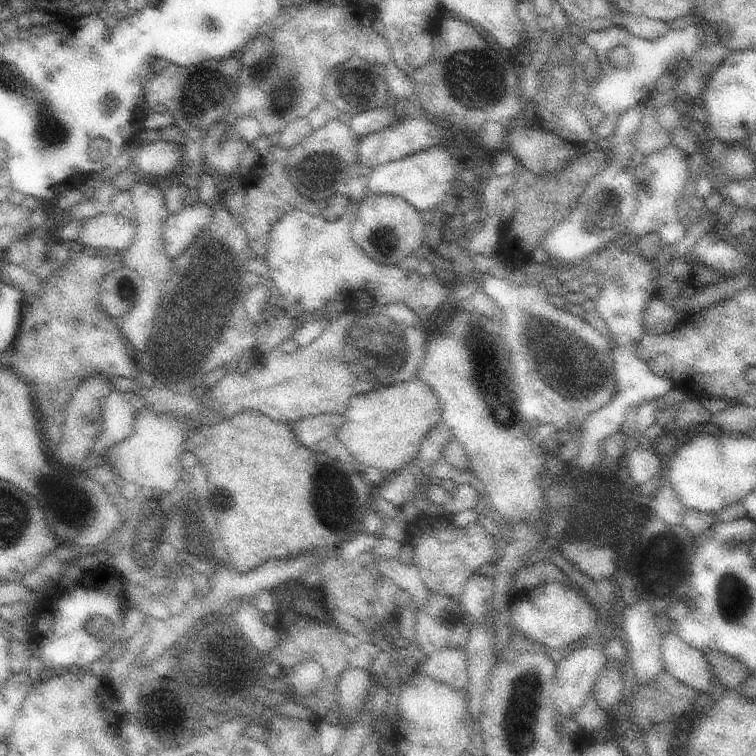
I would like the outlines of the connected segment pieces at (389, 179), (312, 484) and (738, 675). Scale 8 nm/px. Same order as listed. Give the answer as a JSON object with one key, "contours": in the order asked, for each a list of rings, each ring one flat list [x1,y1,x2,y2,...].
{"contours":[[[429,148,413,156,407,156,399,162,389,162,385,166,377,166,375,170,371,170,371,174,365,176,365,192,375,196,401,196,405,202,409,202,413,208,425,214,425,210,439,208,443,198,451,194,453,184,459,178,457,174,463,168,463,158,457,158,445,148]],[[243,410,219,424,201,424,191,432,185,450,191,452,205,470,211,490,211,506,215,510,217,534,225,554,239,574,247,574,267,560,283,560,299,552,331,552,343,540,353,540,363,534,361,516,369,502,369,486,357,474,357,464,339,464,323,452,311,452,297,442,291,428,283,422,273,422,267,416]],[[699,648,699,652,703,654,703,658,707,660,707,664,711,666,711,672,715,674,715,678,723,686,741,692,741,686,749,678,749,674,747,674,747,670,739,662,735,662,733,658,729,658,727,654,723,654,719,650]]]}

